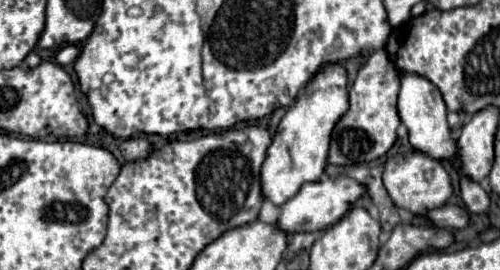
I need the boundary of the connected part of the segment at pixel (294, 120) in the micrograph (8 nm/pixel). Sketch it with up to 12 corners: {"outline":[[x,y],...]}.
{"outline":[[325,65],[277,127],[261,167],[281,205],[327,163],[347,73]]}

